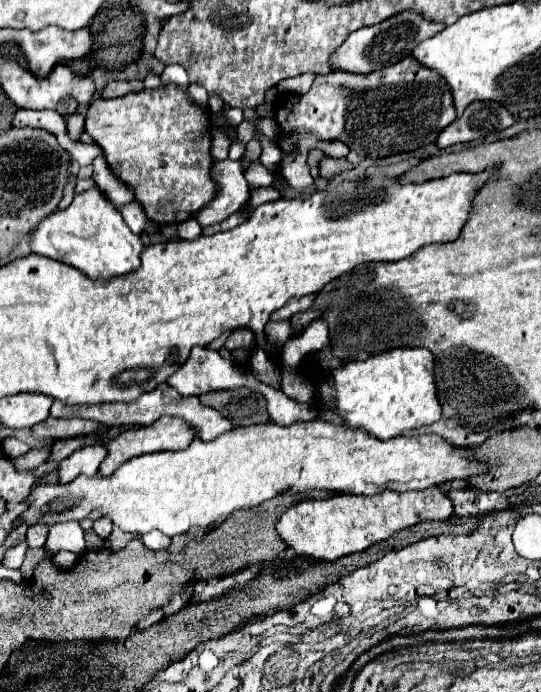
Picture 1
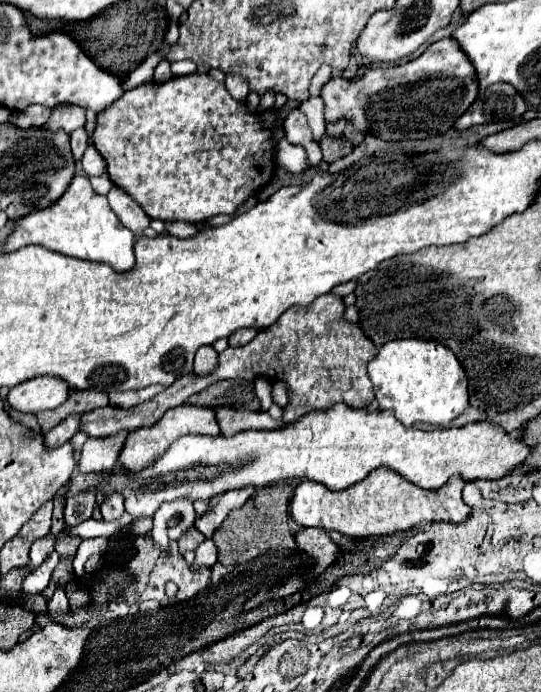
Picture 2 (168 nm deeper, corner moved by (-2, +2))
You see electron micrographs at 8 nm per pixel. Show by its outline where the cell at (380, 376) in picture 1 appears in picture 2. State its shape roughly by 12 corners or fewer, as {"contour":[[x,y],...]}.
{"contour":[[386,342],[368,362],[378,408],[448,426],[468,406],[452,350]]}

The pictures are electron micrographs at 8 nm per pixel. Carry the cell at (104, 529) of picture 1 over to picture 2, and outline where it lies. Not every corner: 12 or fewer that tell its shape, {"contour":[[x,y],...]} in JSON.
{"contour":[[118,492],[104,498],[102,520],[118,520],[124,514],[124,502]]}

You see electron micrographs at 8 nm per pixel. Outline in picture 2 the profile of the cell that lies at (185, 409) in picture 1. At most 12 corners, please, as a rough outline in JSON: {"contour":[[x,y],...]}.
{"contour":[[214,408],[224,436],[240,430],[268,430],[284,422],[268,412]]}

